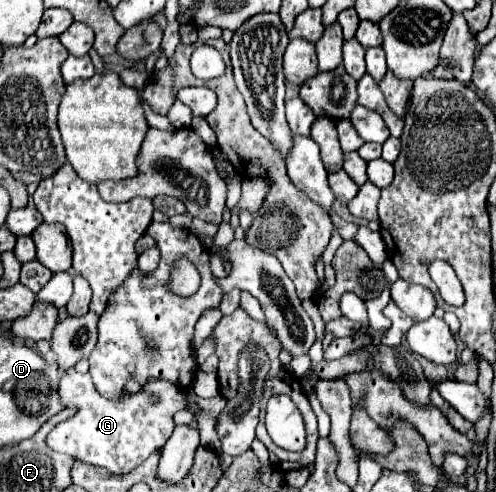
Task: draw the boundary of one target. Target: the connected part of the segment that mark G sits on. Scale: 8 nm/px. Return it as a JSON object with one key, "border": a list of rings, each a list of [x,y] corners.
{"border":[[[66,372],[60,378],[60,402],[76,406],[76,414],[60,422],[48,434],[48,444],[56,452],[102,466],[112,474],[126,474],[142,464],[156,448],[162,448],[174,430],[174,414],[186,408],[182,390],[168,380],[148,380],[140,392],[124,394],[118,400],[104,398],[94,386],[89,373]]]}

